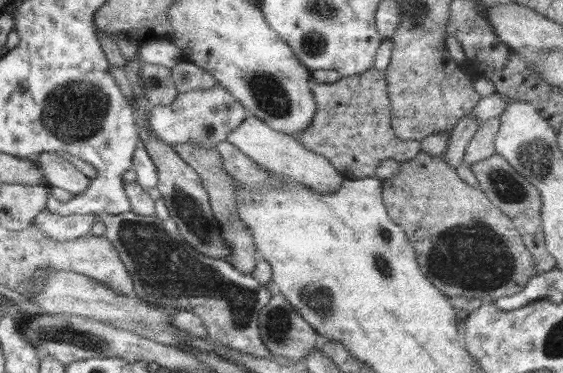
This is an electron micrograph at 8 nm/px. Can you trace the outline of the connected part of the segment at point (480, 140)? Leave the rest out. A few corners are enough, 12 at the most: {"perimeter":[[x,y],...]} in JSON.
{"perimeter":[[499,117],[480,122],[462,163],[470,167],[496,154]]}

